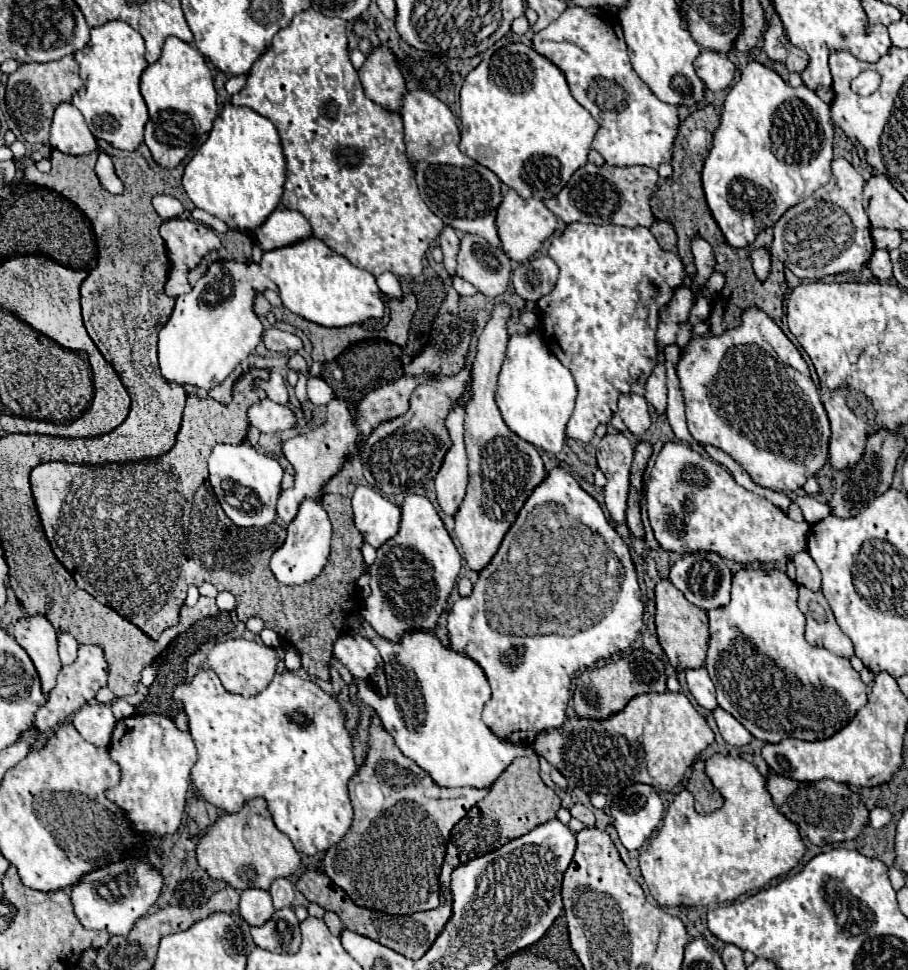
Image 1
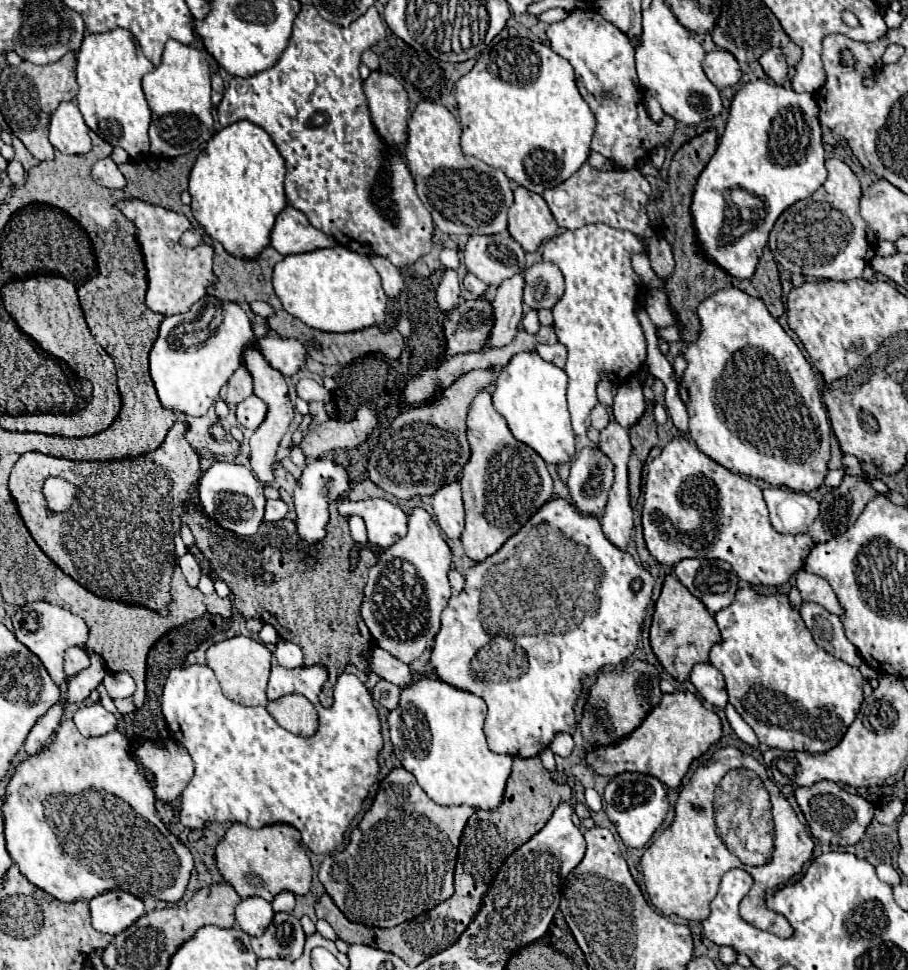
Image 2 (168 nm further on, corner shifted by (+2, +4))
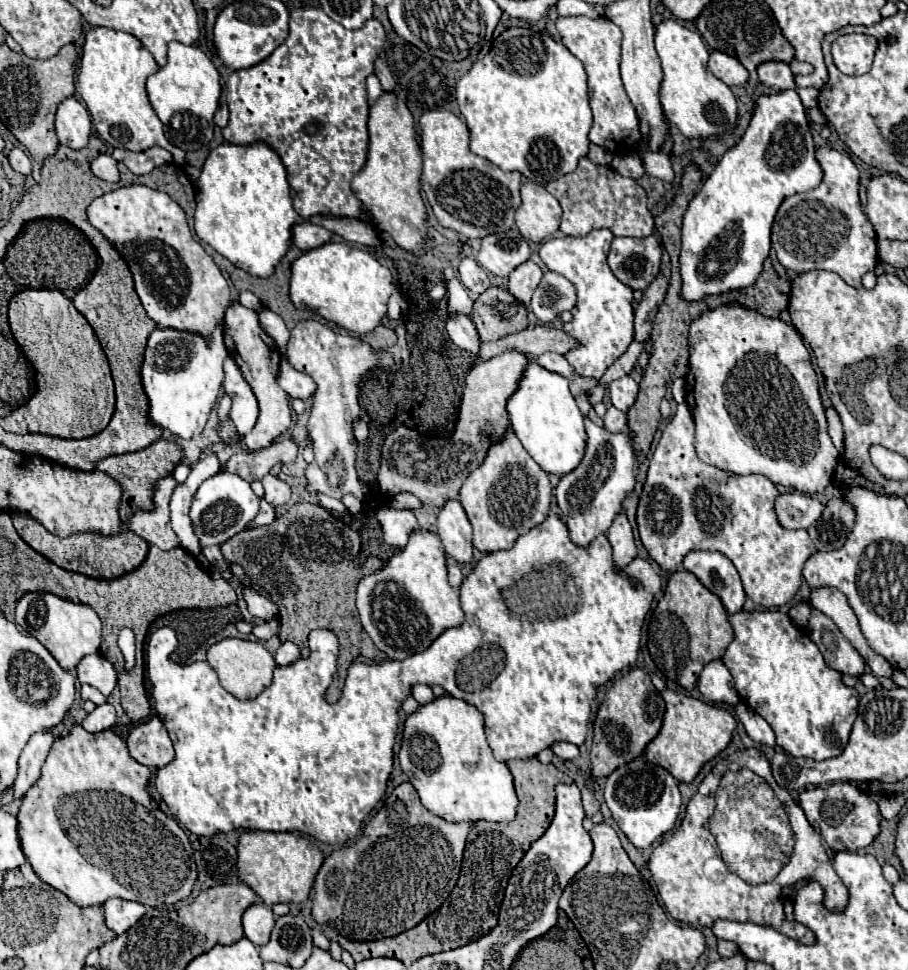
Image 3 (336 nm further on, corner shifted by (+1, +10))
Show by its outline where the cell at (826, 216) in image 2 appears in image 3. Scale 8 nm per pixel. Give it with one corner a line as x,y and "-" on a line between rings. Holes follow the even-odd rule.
828,147
816,149
816,159
824,169
824,179
816,189
784,199
774,219
774,225
772,225
772,249
776,251
778,261
786,269
798,271
798,273
812,271
812,269
824,269
824,271
838,273
852,287
862,287
862,275
866,271
876,269
878,249
876,249
876,233
872,229
872,223
864,215
860,199
858,199
858,187
860,187
858,169
848,155
842,155

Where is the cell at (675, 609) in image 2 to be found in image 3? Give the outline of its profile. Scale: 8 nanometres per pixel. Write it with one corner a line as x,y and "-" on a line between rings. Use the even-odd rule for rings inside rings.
674,571
668,579
668,587
664,591
662,601
652,613
648,627
648,651
656,667
670,681
676,681
684,689
692,689
704,665
714,659
720,659
732,639
734,633
720,599
710,593
690,571

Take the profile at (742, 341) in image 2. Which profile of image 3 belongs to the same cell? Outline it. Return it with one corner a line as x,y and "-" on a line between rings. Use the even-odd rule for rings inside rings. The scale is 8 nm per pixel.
728,303
728,305
720,305
716,309
704,311
698,319
692,321
690,325
690,335
688,335
688,343
690,343
690,371
686,375
686,395
688,399
692,399
694,403
688,405
696,423
696,453
704,463
716,465
724,471
730,473
740,473
740,475
750,475
750,473
758,473
768,477
772,483
788,487
788,489
796,489
800,493
806,495
814,495
826,489
826,485
830,485
830,477
832,471
838,465
838,451
832,445
832,439
828,435
828,423
826,423
826,415
824,415
824,407
820,401
820,393
818,393
818,379
816,379
816,371
810,363
810,353
800,337
800,333
784,323
782,319
772,319
772,317
764,317
762,313
748,309
740,303

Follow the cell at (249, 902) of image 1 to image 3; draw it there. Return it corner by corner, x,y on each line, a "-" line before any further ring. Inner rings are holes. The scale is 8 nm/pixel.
256,901
252,903
244,915
242,915
242,925
244,925
244,935
254,943
254,945
264,945
270,939
270,931
274,927
274,913
272,909
262,903

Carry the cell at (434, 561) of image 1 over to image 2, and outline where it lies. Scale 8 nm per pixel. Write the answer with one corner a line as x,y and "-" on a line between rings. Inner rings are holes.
415,509
409,515
409,533
389,547
377,565
369,569
361,617
375,643
395,659
409,665
431,647
441,627
441,613
451,597
451,585
447,581
449,567
451,549
443,541
439,525
425,509

